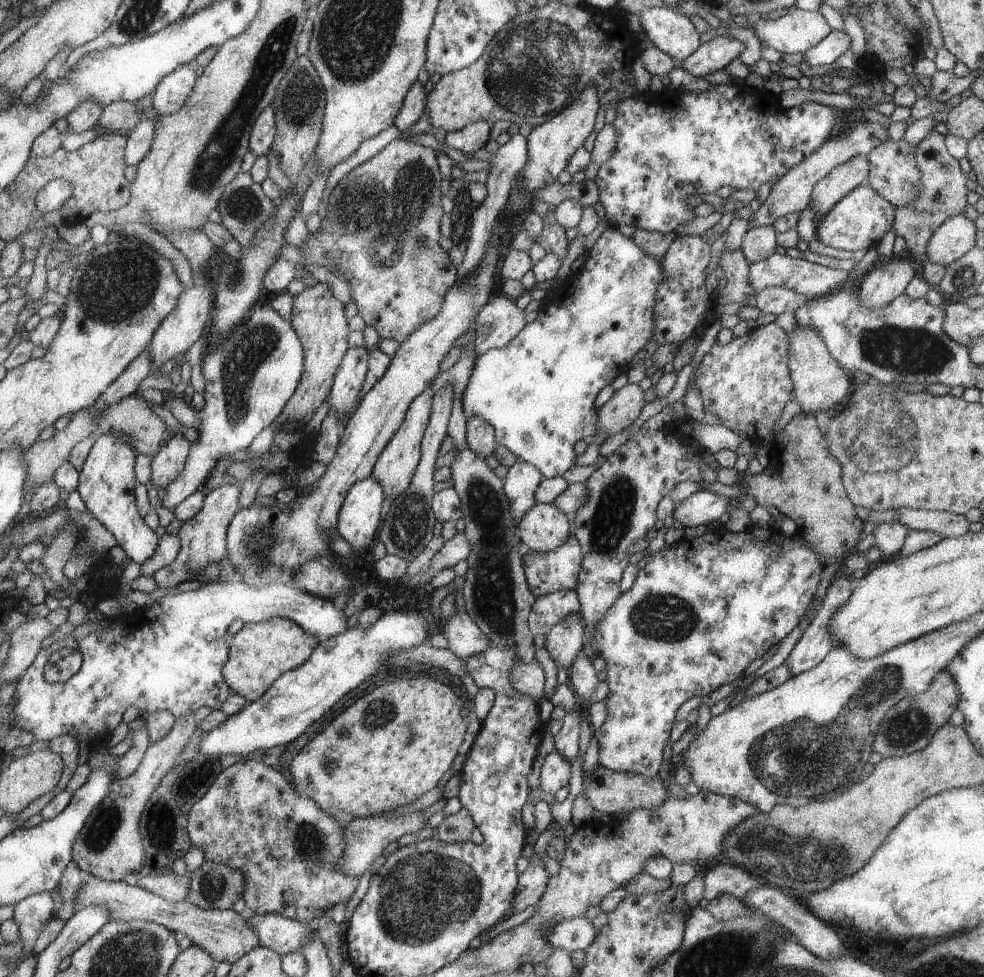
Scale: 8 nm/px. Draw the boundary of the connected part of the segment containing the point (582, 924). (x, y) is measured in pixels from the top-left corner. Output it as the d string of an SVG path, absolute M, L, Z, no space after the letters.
M586 917L564 920L550 930L549 940L554 947L570 952L574 950L586 950L594 938L598 929L591 920Z

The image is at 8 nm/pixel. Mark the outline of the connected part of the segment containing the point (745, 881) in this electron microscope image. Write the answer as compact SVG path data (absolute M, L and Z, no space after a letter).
M730 863L714 866L703 878L703 897L709 901L722 894L729 894L743 903L746 896L756 886L760 886L752 874L748 874L746 870Z

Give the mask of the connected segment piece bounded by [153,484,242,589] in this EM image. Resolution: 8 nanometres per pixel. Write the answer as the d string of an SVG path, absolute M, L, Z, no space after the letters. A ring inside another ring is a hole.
M222 484L206 495L205 505L201 512L188 522L183 522L177 535L180 540L180 552L166 567L154 573L154 580L158 588L172 589L186 582L198 578L202 570L210 564L218 564L228 554L228 530L230 521L240 512L241 487L238 485Z

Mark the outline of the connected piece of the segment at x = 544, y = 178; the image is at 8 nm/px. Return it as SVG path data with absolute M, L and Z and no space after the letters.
M590 86L584 93L578 96L578 100L574 101L572 105L566 106L561 113L550 117L548 122L544 122L540 126L532 129L528 141L528 162L519 173L519 183L510 192L508 204L501 213L501 220L506 220L506 214L518 212L522 208L528 206L528 200L532 196L532 190L542 190L544 186L548 186L550 182L556 182L554 178L568 168L569 162L572 160L574 154L578 149L582 148L584 140L592 134L594 130L594 120L596 120L596 112L600 108L600 95L594 86Z

